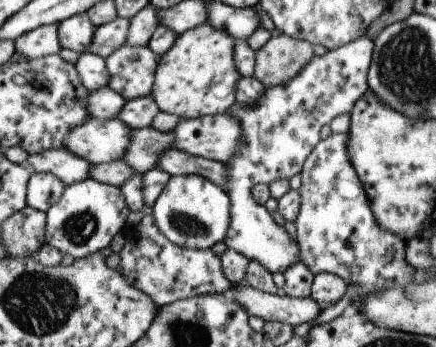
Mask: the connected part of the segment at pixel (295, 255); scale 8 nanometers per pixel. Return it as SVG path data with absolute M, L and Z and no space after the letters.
M362 36L328 51L323 56L314 55L308 64L292 79L275 87L268 87L265 93L257 99L253 105L242 107L234 102L226 113L230 113L239 120L241 134L237 146L237 152L223 167L227 170L226 194L230 201L229 225L226 229L223 241L228 249L238 251L248 260L255 260L261 264L270 274L283 272L301 260L301 252L295 239L286 232L283 226L274 222L272 216L259 205L250 194L252 185L262 183L268 186L273 180L283 178L288 180L294 174L301 171L301 166L306 157L312 152L314 145L319 141L318 132L324 124L337 114L348 112L350 114L353 104L367 91L366 75L372 56L373 40Z

